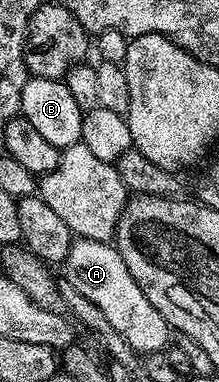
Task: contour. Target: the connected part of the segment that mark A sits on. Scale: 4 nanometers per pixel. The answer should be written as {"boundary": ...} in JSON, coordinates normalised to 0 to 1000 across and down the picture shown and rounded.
{"boundary":[[[347,623],[315,652],[297,707],[297,730],[479,819],[502,851],[571,882],[571,893],[589,893],[639,932],[740,921],[767,906],[763,885],[790,877],[785,859],[767,856],[753,830],[680,798],[680,777],[644,767],[644,746],[607,736],[589,704],[571,704],[553,662],[507,636]]]}

